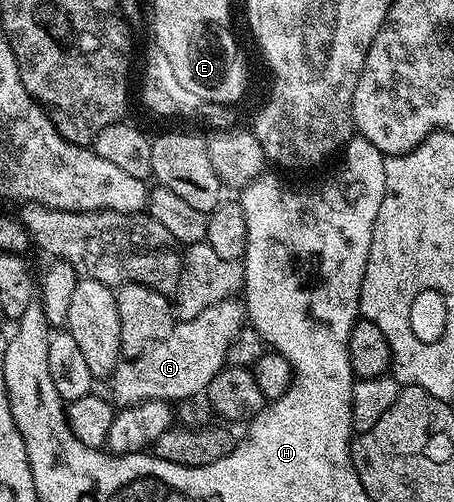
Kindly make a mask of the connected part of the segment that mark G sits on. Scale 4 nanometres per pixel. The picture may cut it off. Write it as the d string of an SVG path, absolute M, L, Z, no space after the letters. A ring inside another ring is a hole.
M237 297L212 304L212 308L204 308L200 316L187 322L175 321L172 332L147 348L140 358L119 361L108 382L109 397L119 407L138 406L141 402L177 404L181 398L194 398L197 394L199 397L207 384L227 365L228 348L246 321L245 305Z

